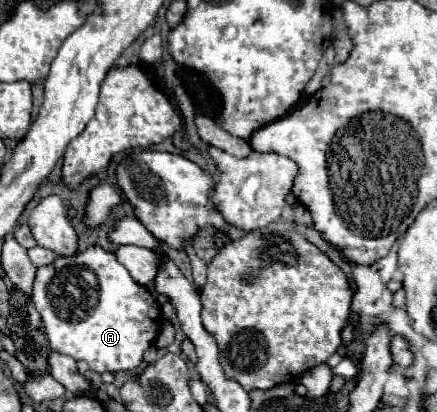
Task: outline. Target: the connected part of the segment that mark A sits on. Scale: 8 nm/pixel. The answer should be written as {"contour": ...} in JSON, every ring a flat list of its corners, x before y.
{"contour":[[88,246,74,256,60,256,52,264,38,268,32,300,46,324,50,348,74,360,88,362,90,370,98,374,128,372,138,368,142,362,142,354,150,348,150,344,154,344,162,326,162,310,156,298,146,290,146,286,132,280,132,276,116,260,116,254,112,250,104,250,102,246]]}

